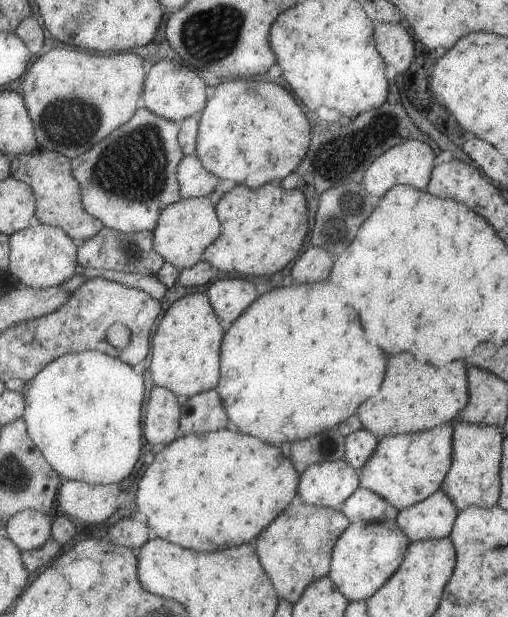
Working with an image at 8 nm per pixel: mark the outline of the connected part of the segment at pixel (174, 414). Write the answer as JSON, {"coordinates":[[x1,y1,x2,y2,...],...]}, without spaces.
{"coordinates":[[154,387,150,394,145,422,145,437,148,446,169,445,183,436,181,429,183,400,169,388]]}

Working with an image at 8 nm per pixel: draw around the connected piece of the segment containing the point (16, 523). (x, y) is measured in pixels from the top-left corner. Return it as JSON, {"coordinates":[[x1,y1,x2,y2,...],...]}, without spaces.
{"coordinates":[[27,509,8,520,4,533,22,551,38,549,53,537,53,523,54,518,51,515,40,510]]}

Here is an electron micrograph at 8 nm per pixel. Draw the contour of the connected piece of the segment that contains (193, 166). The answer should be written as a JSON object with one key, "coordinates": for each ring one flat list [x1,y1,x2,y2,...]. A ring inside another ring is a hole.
{"coordinates":[[186,155,178,168,182,199,207,197,218,188,220,179,197,156]]}

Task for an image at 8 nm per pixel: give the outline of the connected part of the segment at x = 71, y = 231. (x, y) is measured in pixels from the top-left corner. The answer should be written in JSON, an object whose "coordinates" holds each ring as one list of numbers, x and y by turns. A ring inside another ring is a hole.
{"coordinates":[[38,148,33,153,12,157,11,162,12,176,31,186,35,192,37,220,41,223,63,228,78,243,95,238,105,228,99,218,85,209,81,184,74,176,71,159,60,153]]}

